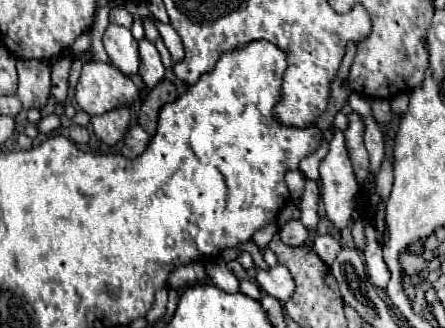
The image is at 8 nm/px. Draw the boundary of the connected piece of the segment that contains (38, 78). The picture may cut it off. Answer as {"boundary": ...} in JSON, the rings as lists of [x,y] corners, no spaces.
{"boundary":[[[18,60],[18,100],[24,108],[42,110],[50,98],[50,62]]]}

